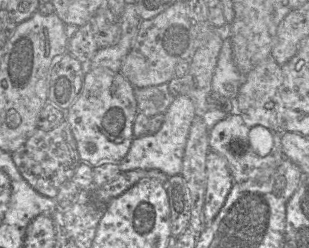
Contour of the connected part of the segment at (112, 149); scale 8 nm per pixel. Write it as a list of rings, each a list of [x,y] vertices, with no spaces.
[[[104,67],[86,68],[83,87],[65,111],[82,162],[92,167],[101,162],[120,163],[134,139],[133,126],[138,114],[134,87],[122,75]]]

